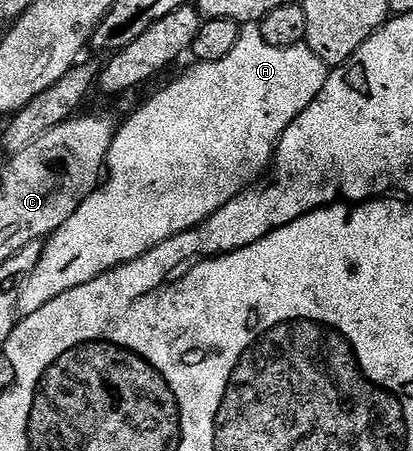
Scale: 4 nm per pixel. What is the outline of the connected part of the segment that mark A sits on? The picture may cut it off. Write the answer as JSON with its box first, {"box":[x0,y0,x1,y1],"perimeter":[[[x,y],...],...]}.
{"box":[18,23,328,318],"perimeter":[[[254,23],[242,26],[240,39],[236,39],[236,47],[232,47],[232,51],[228,51],[228,55],[224,55],[224,59],[204,61],[193,67],[195,69],[190,69],[183,77],[176,78],[167,89],[160,90],[147,105],[140,106],[126,122],[122,121],[117,126],[117,133],[111,143],[111,149],[107,153],[104,180],[100,187],[92,191],[76,207],[75,213],[63,226],[45,238],[36,269],[32,271],[32,275],[28,275],[24,287],[20,287],[20,295],[18,296],[19,318],[36,315],[36,311],[40,311],[40,307],[44,307],[44,303],[52,303],[52,299],[64,295],[64,291],[72,291],[72,287],[80,287],[84,283],[90,283],[101,273],[106,273],[109,269],[116,268],[117,265],[126,265],[129,261],[135,261],[152,247],[156,247],[184,231],[196,228],[201,221],[206,221],[216,211],[220,211],[220,207],[224,207],[224,203],[231,201],[237,193],[250,188],[271,168],[274,150],[282,138],[282,132],[314,102],[316,95],[320,95],[328,76],[328,66],[307,45],[303,43],[292,47],[272,47],[268,43],[264,43],[261,28]]]}

